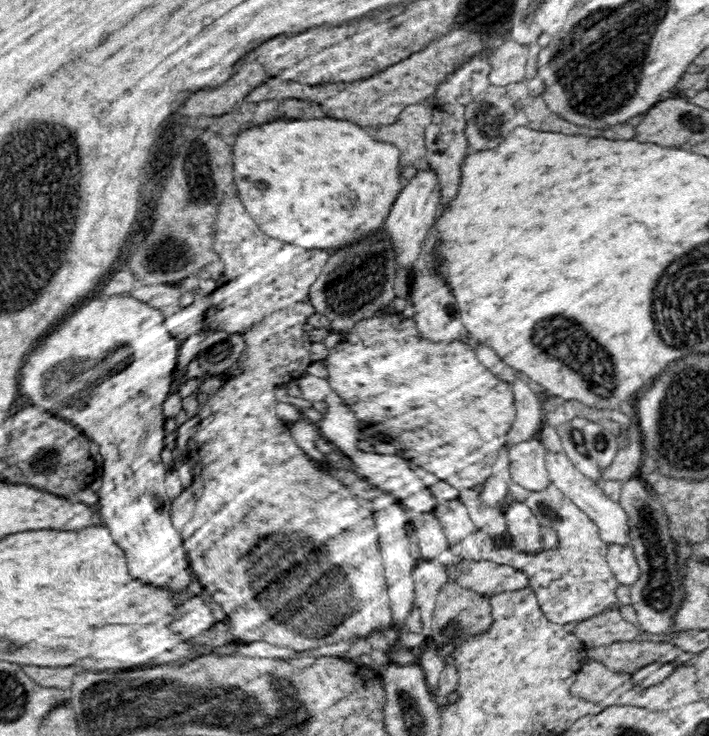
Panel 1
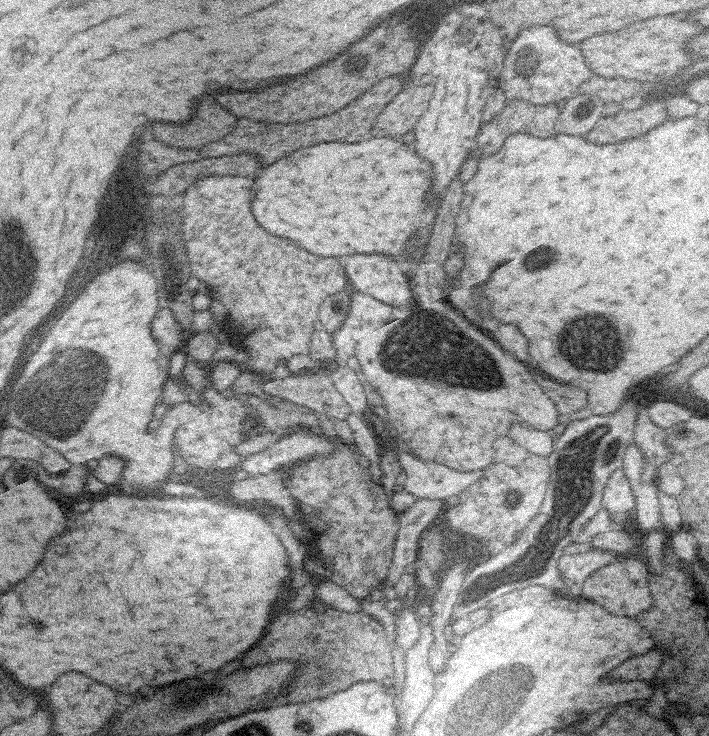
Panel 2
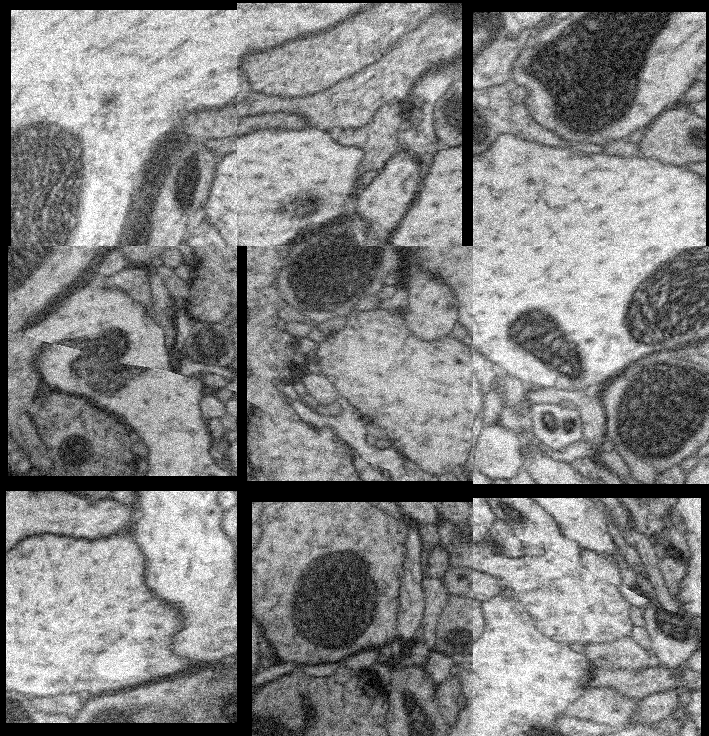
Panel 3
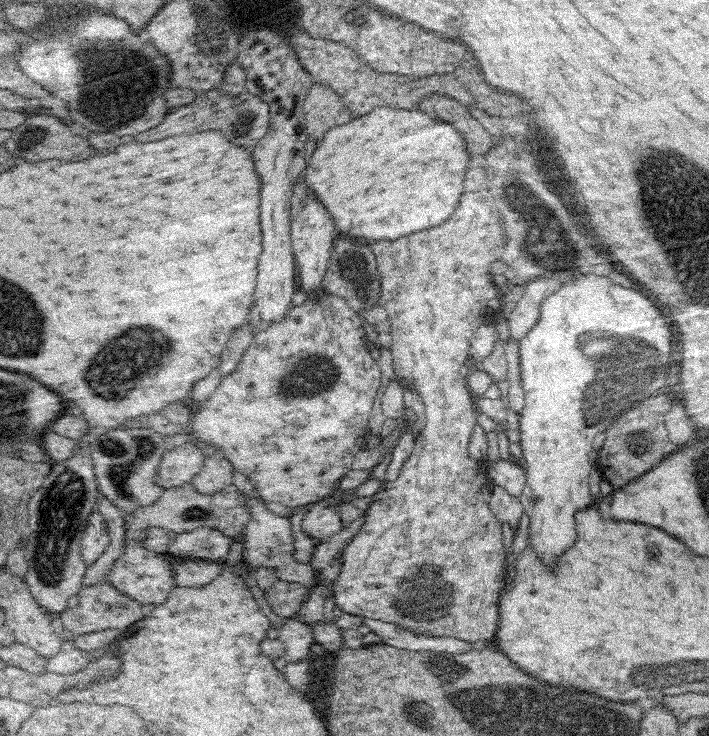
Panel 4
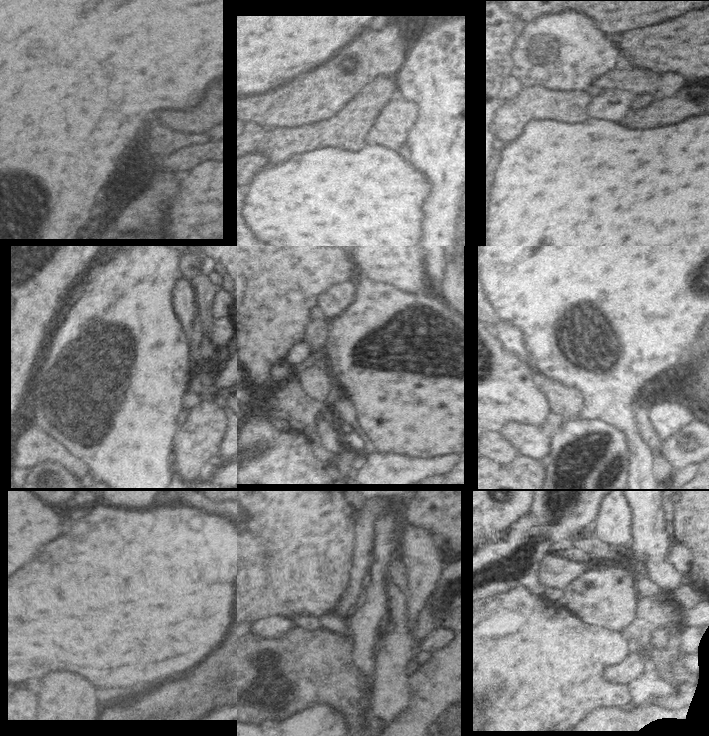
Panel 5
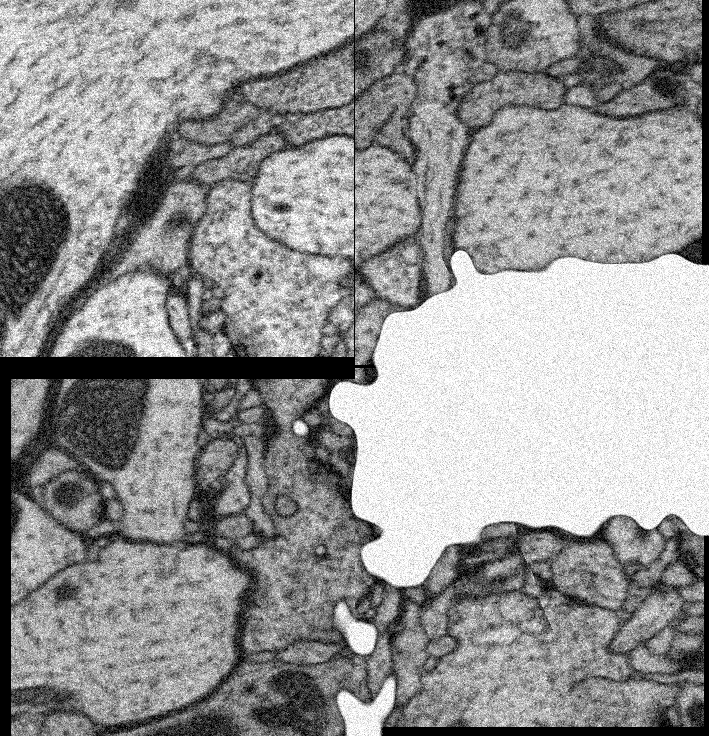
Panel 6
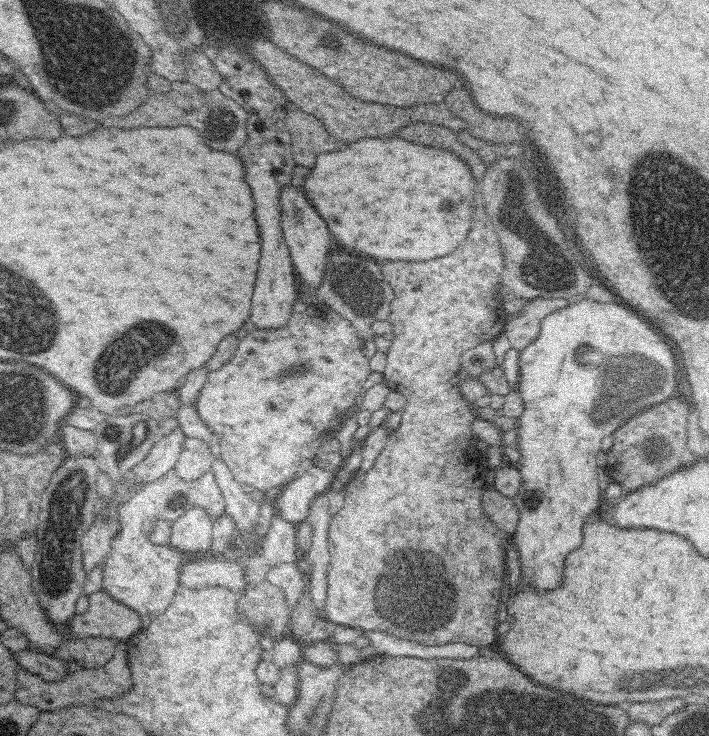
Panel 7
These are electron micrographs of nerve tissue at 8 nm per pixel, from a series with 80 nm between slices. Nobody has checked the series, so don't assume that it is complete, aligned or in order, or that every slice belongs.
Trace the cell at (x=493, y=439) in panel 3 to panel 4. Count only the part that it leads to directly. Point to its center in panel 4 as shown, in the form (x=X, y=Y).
(x=216, y=475)

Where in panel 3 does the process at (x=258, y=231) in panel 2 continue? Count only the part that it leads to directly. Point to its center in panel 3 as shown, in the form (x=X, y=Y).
(x=329, y=578)

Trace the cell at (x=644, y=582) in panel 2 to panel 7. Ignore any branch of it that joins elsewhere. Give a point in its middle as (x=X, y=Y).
(x=107, y=617)

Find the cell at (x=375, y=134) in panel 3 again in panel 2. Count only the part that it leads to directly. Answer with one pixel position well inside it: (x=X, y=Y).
(x=402, y=113)

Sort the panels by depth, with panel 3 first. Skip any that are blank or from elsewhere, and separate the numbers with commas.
3, 1, 7, 4, 6, 5, 2

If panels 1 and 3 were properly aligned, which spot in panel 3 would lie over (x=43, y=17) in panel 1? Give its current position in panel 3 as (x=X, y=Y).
(x=45, y=26)

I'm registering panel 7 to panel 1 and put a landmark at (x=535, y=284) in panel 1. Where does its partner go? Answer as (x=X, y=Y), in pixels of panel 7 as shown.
(x=173, y=288)

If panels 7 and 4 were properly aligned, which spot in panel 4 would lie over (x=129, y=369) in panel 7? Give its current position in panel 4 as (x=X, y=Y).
(x=127, y=377)

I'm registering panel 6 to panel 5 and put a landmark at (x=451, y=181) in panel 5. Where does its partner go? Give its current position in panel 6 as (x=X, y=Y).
(x=448, y=147)

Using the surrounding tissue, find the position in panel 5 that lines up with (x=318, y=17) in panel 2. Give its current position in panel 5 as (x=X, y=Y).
(x=312, y=20)

